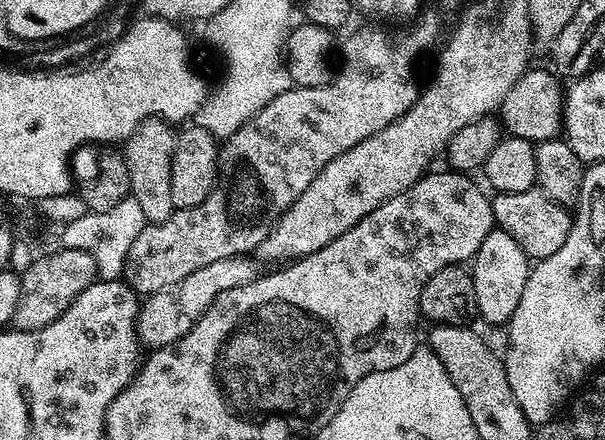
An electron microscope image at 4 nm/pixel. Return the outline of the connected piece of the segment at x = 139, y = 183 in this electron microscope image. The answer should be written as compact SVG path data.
M155 118L140 126L132 138L124 143L123 153L129 177L131 197L139 200L146 223L171 220L175 209L171 200L171 160L175 152L178 131L162 118Z

